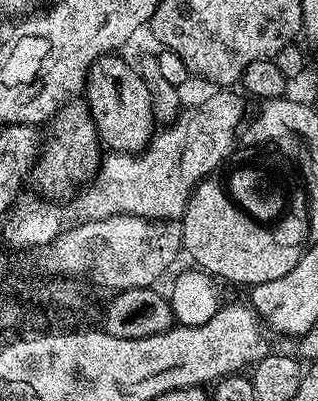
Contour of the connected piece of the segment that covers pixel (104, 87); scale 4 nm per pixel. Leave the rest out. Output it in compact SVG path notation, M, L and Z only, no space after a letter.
M119 54L98 56L91 64L87 72L85 103L91 111L102 147L111 152L141 152L157 131L149 90L138 71L132 65L130 68Z

